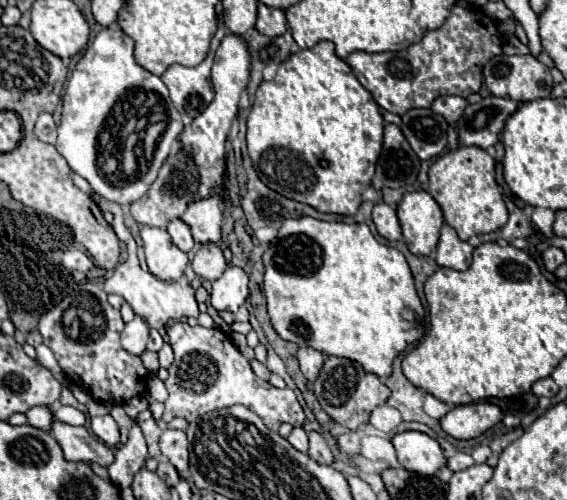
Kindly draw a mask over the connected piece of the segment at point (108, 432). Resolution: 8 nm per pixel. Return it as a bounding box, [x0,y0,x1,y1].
[90,415,120,447]

